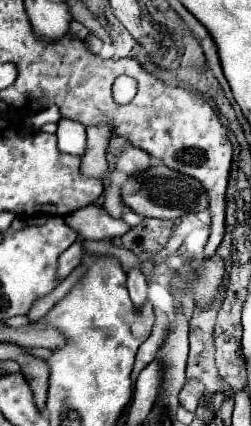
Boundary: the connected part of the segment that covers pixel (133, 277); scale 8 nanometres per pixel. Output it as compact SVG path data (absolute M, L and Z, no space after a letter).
M130 269L128 271L128 291L130 291L130 299L136 307L140 307L146 301L146 275L140 269Z

